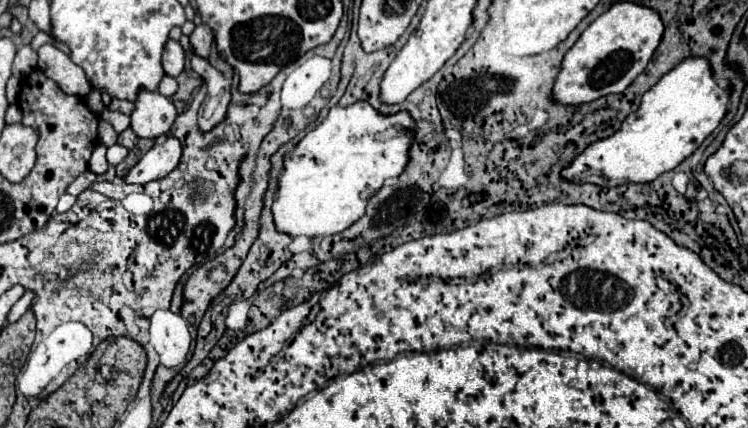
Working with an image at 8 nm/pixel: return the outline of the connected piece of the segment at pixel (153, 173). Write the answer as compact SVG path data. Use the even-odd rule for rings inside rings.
M167 136L161 140L161 144L157 142L125 176L125 182L129 184L147 184L153 180L161 180L165 178L169 172L173 172L177 168L177 164L181 162L181 142L175 136Z

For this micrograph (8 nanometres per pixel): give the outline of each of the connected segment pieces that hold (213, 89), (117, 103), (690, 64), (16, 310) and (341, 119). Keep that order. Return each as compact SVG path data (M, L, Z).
M195 54L191 56L191 66L197 74L201 74L201 78L207 84L207 98L203 100L201 110L199 110L199 128L201 128L201 132L209 132L219 122L223 122L227 116L227 108L231 104L233 78L221 74L207 60L203 60Z
M113 98L111 100L111 104L107 106L109 110L117 110L117 112L123 112L123 114L131 114L133 110L135 110L135 104L133 102L129 102L129 100L119 100L119 98Z
M689 56L643 94L639 110L625 118L619 132L587 146L561 176L599 186L619 186L627 184L627 180L653 182L659 174L675 170L719 126L727 116L729 94L731 86L721 88L713 80L713 68L707 58Z
M25 292L19 300L17 300L17 304L11 308L11 312L9 312L9 322L13 322L13 320L19 320L27 310L29 310L29 306L31 306L31 300L33 300L33 294L35 292Z
M359 100L351 106L333 106L327 118L285 156L285 170L279 178L277 200L273 202L273 218L279 232L289 236L329 236L347 230L355 224L365 208L367 200L383 186L387 178L399 178L407 168L407 152L415 140L415 120L409 112L397 112L383 116L367 100Z

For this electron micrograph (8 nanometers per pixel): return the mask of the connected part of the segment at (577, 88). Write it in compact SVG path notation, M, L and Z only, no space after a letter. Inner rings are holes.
M635 2L613 4L605 14L589 24L575 46L565 54L561 72L553 86L555 100L561 104L585 104L607 94L623 92L647 68L663 32L665 26L657 10Z

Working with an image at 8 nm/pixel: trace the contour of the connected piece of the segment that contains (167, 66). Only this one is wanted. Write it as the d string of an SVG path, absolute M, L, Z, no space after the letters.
M167 40L165 50L163 50L163 70L167 76L177 78L183 72L185 66L185 52L181 48L179 42L175 40Z

